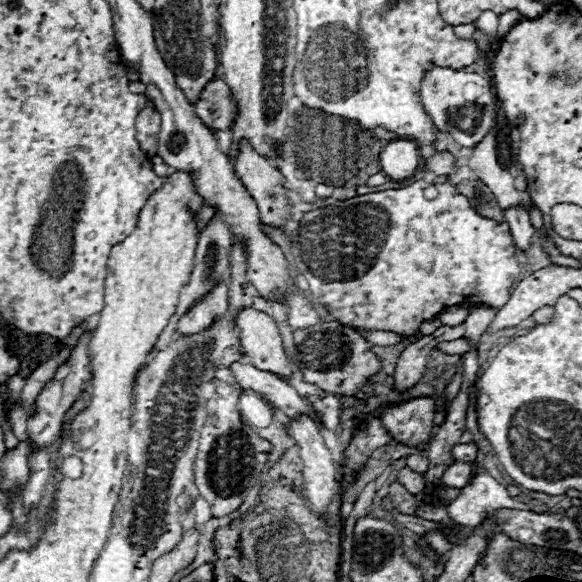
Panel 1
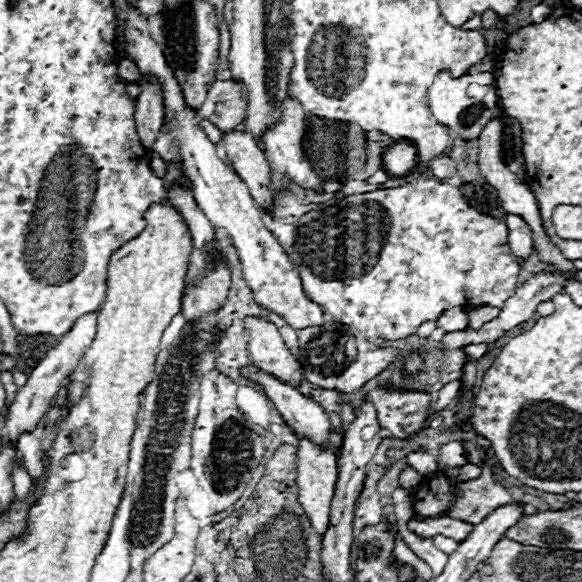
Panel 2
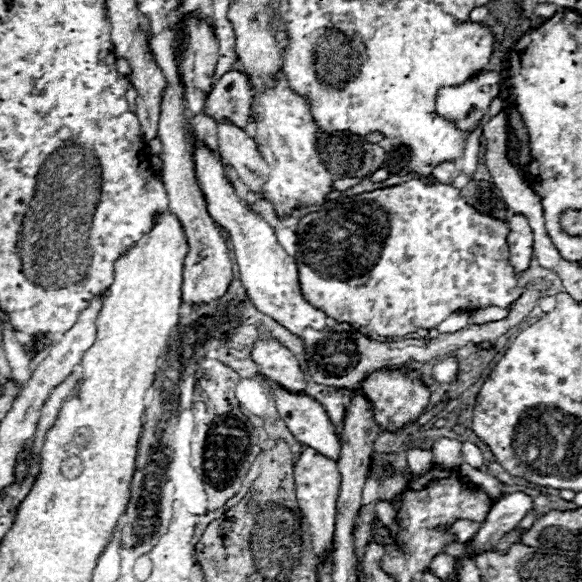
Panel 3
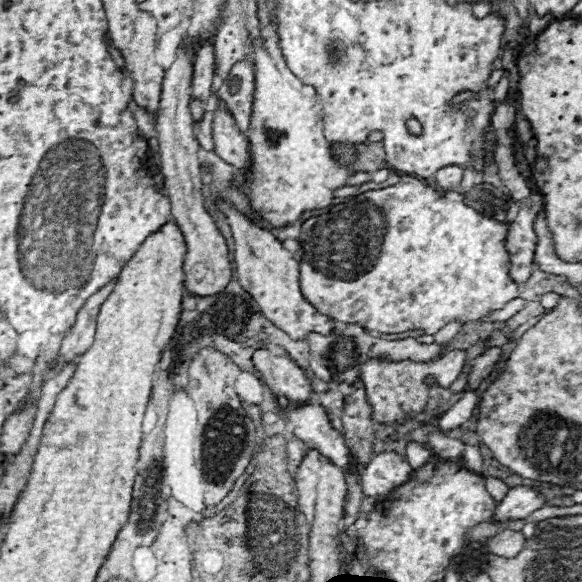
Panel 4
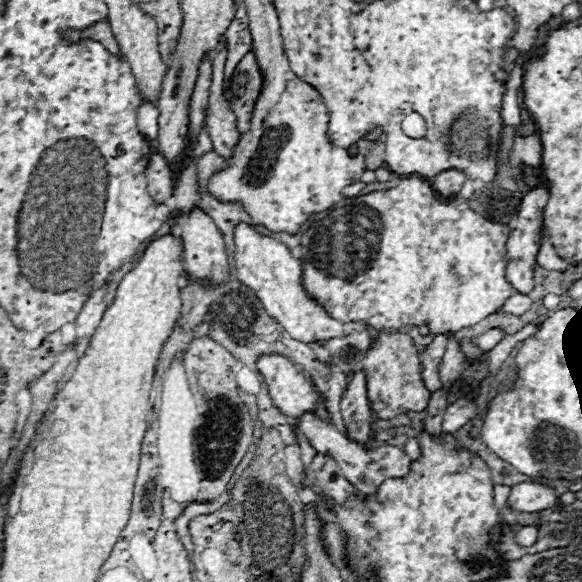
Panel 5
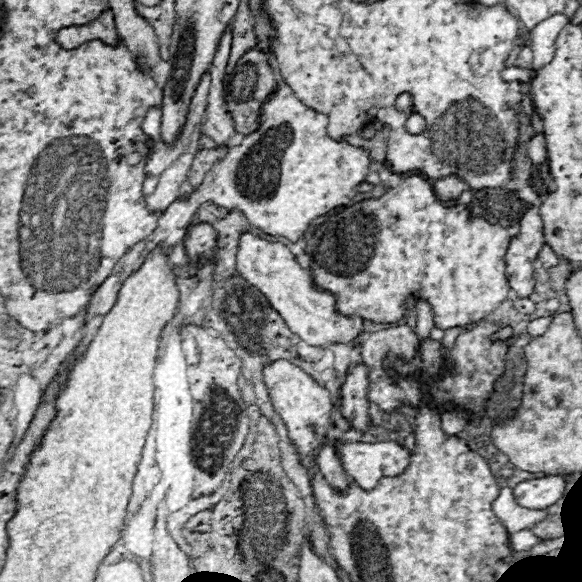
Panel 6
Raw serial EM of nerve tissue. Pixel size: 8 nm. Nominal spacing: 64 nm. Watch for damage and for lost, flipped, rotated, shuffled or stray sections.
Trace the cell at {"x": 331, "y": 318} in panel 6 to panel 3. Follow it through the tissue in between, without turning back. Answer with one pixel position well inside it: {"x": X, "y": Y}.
{"x": 271, "y": 277}

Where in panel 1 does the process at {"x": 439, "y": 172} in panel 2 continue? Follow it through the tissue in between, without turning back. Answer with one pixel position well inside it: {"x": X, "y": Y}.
{"x": 444, "y": 164}

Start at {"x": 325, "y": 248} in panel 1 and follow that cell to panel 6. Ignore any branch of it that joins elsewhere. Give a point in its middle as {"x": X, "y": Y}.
{"x": 375, "y": 255}

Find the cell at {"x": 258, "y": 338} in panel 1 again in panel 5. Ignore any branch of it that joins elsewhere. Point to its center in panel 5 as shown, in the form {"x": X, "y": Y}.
{"x": 291, "y": 392}

